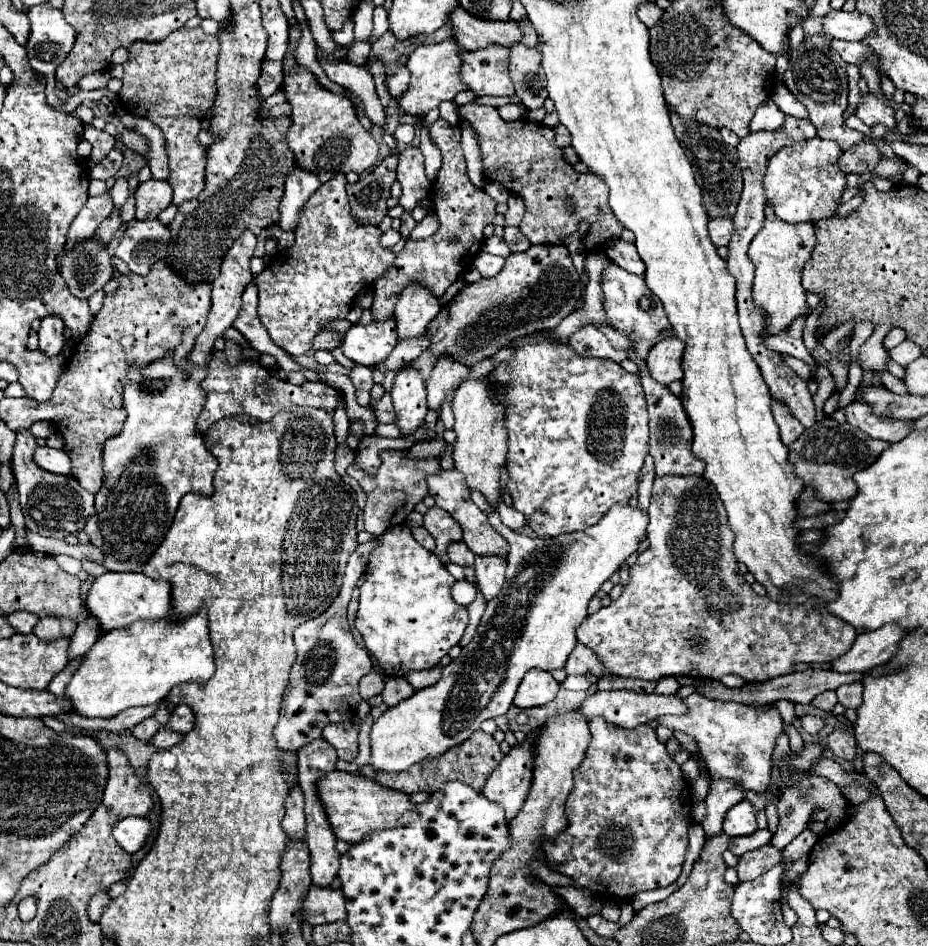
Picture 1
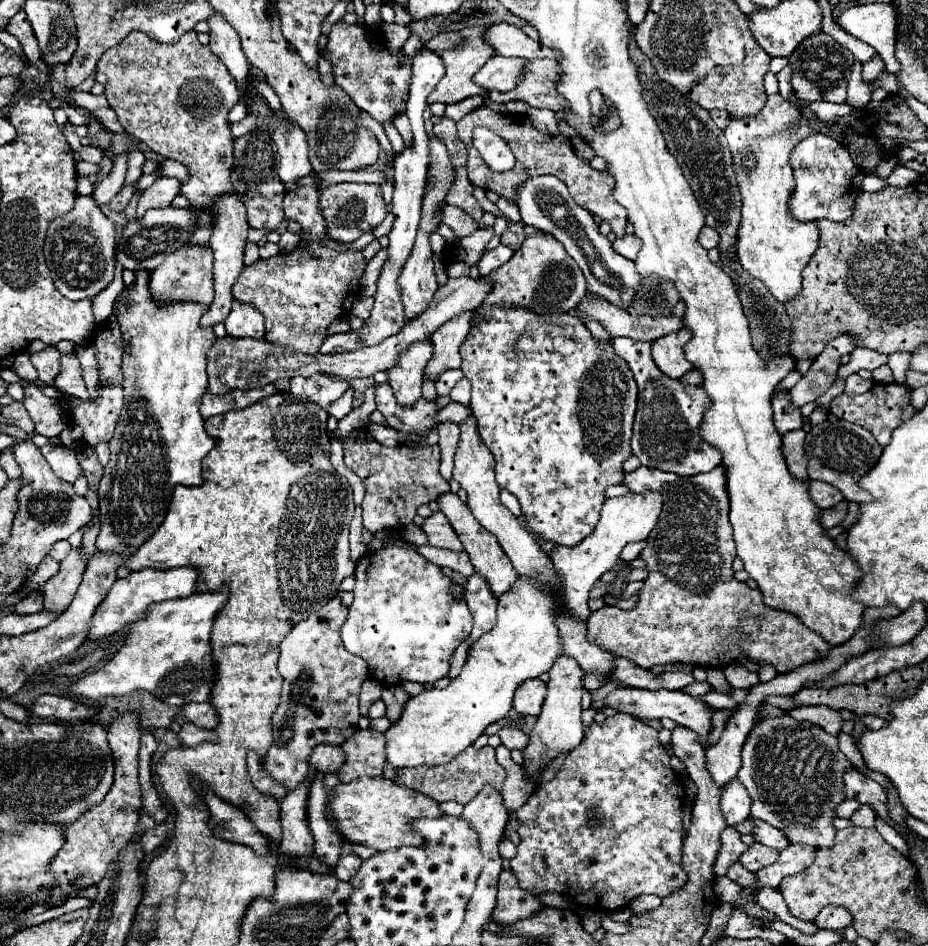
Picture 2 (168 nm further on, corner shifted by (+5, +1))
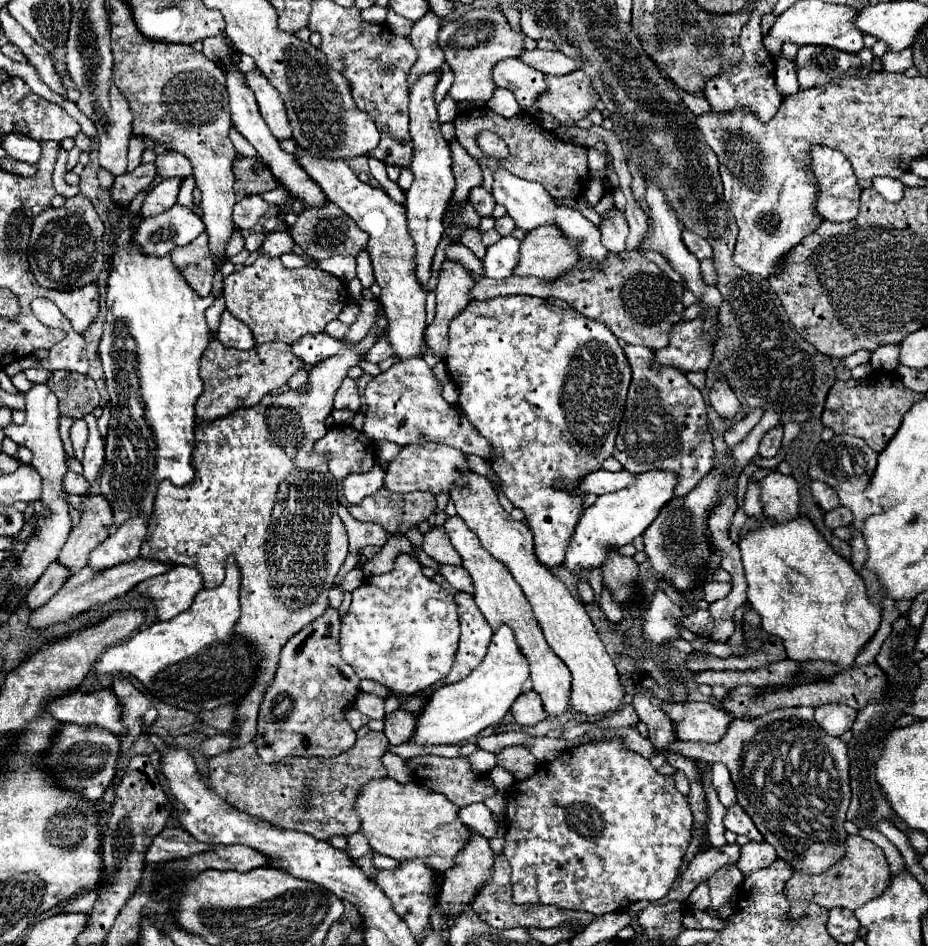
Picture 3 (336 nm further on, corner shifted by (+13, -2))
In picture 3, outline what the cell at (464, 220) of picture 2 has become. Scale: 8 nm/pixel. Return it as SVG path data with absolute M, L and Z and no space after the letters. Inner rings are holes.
M465 228L463 236L461 236L461 244L465 244L467 248L471 248L477 258L485 256L485 246L481 244L481 234L479 234L477 230L473 230L473 228L471 228L471 230Z

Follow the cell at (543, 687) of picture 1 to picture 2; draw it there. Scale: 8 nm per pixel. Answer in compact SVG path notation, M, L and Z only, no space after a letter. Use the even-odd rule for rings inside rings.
M529 679L525 681L517 693L515 693L515 709L525 717L525 715L531 715L531 717L537 717L541 713L541 705L543 705L543 699L545 699L545 683L541 679Z

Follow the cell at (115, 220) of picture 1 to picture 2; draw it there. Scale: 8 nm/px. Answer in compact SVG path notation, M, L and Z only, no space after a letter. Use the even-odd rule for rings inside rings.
M133 183L133 185L125 185L125 187L123 187L115 197L113 197L113 201L109 203L109 207L111 207L113 211L123 211L123 209L127 207L129 199L131 199L135 193L137 193L135 183Z

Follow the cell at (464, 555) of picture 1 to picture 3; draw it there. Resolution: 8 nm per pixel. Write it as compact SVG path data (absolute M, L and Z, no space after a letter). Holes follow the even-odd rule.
M441 564L439 572L445 576L445 580L453 586L459 588L459 592L469 592L473 594L473 582L471 576L467 574L467 570L463 566L449 566L449 564Z

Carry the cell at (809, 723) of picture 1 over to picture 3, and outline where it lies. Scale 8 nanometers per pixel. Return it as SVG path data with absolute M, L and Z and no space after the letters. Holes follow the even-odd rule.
M841 704L841 706L819 706L815 710L815 722L829 734L829 736L841 736L847 730L851 730L857 714L853 708Z

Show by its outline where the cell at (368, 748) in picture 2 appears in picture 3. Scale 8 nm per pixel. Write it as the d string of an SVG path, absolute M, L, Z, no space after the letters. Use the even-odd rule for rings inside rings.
M369 732L341 756L265 764L259 760L255 744L249 742L231 752L213 756L209 760L209 782L213 792L227 800L227 804L271 826L307 832L319 840L329 840L333 834L349 836L359 828L357 816L353 816L353 804L361 784L371 778L387 776L387 770L381 764L381 756L387 752L387 746L389 740L383 732ZM311 782L313 792L309 794L309 806L303 806L301 788Z

